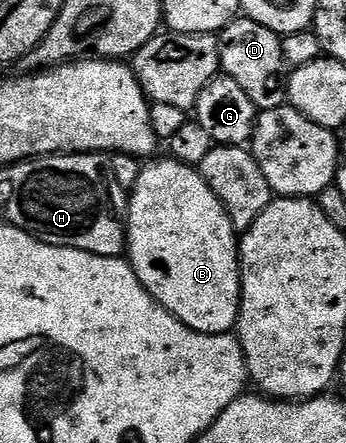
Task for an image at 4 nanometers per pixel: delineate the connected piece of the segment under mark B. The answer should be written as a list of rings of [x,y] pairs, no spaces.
[[[164,155],[161,161],[156,160],[149,160],[141,168],[138,183],[130,190],[130,196],[126,201],[126,260],[138,275],[142,287],[146,287],[148,294],[186,327],[190,327],[199,333],[232,333],[237,328],[240,320],[240,247],[238,231],[232,225],[230,215],[222,207],[218,195],[214,195],[214,191],[210,191],[210,187],[206,183],[206,179],[200,174],[199,168],[185,165],[181,161],[174,161],[168,155]]]

